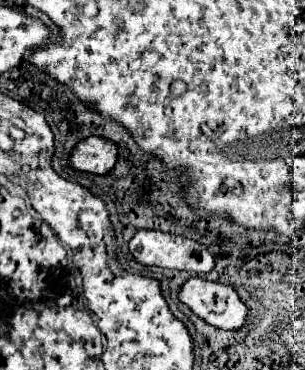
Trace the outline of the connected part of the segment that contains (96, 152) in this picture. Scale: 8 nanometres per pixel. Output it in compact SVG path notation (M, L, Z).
M87 137L77 143L69 163L79 171L105 175L117 163L117 143L103 137Z

